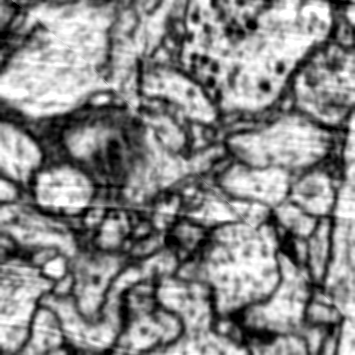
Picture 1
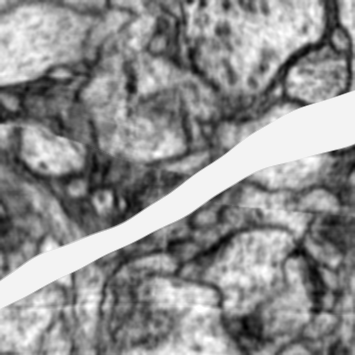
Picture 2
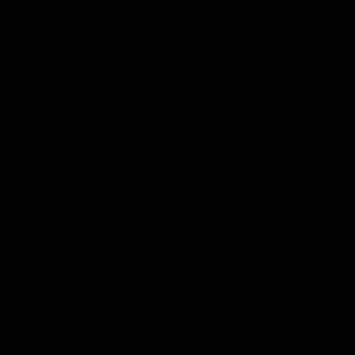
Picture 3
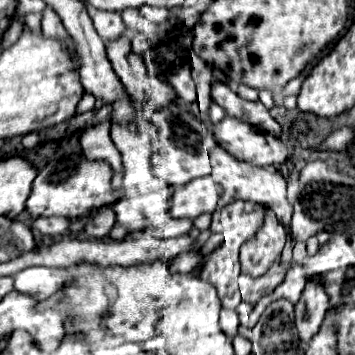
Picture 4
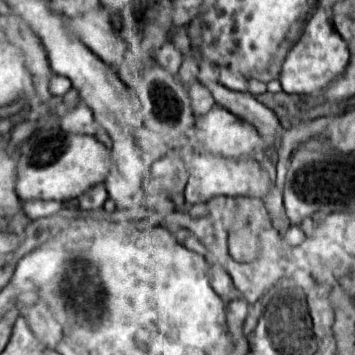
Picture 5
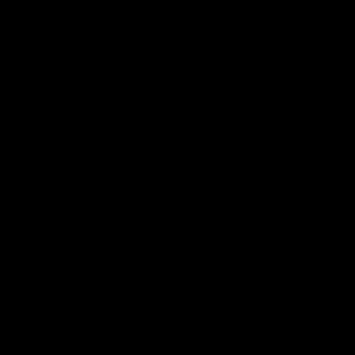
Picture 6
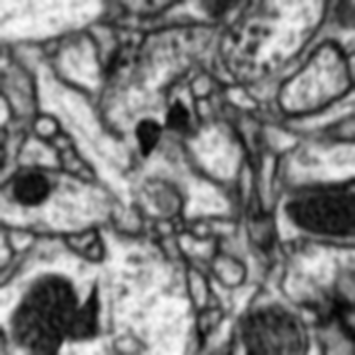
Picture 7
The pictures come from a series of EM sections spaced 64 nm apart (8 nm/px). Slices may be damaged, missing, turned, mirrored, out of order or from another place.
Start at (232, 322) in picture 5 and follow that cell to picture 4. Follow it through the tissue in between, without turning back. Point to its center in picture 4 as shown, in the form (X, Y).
(243, 347)

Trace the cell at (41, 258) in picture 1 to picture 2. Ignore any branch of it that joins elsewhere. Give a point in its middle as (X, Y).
(29, 247)

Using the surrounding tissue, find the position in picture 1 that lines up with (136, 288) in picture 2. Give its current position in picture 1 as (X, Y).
(143, 292)

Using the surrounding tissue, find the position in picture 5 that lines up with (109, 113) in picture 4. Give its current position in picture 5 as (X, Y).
(89, 93)

